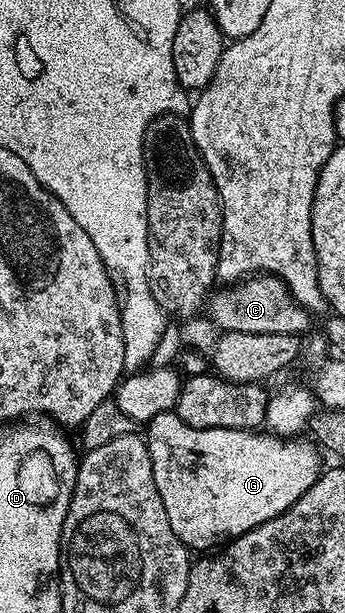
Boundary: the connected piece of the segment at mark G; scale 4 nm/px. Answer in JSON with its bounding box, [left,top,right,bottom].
[144,411,324,552]

